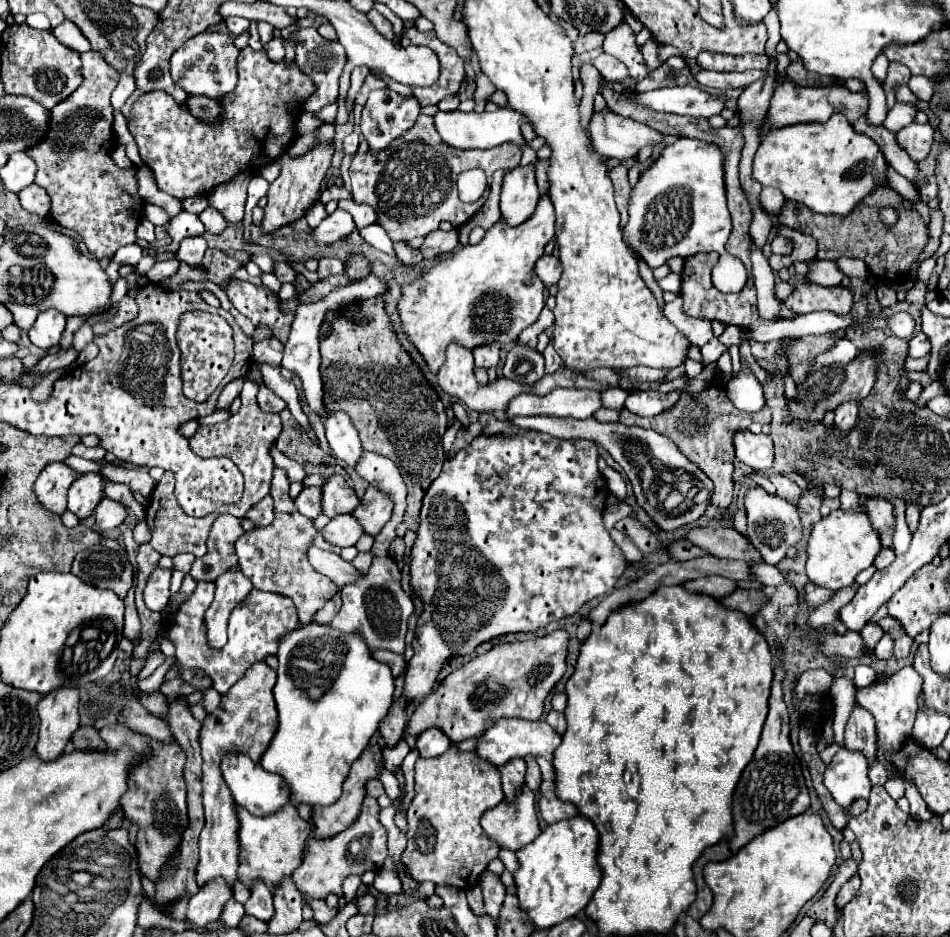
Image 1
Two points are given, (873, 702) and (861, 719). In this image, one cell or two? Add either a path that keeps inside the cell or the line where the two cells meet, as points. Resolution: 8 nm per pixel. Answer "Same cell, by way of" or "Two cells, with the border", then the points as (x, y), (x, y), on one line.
Two cells, with the border (857, 704), (867, 709), (867, 711), (869, 711), (869, 713), (871, 713), (871, 715), (873, 715), (873, 717), (875, 718), (878, 760)

